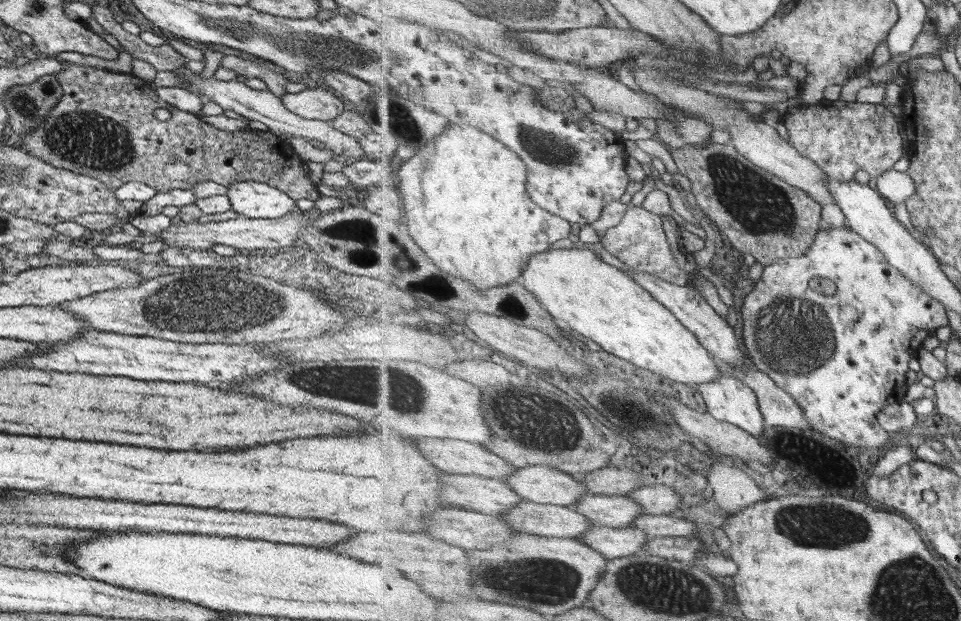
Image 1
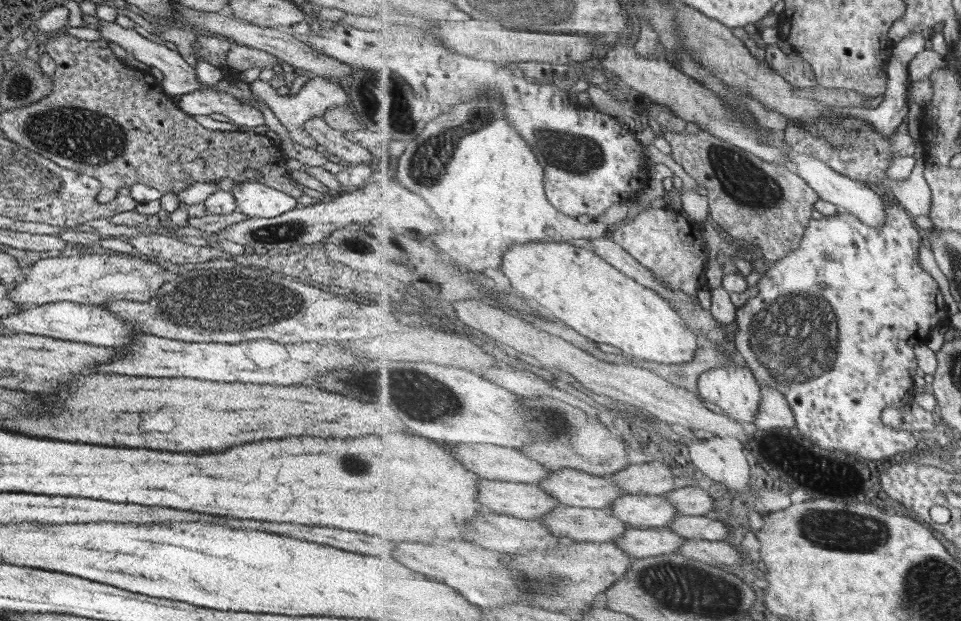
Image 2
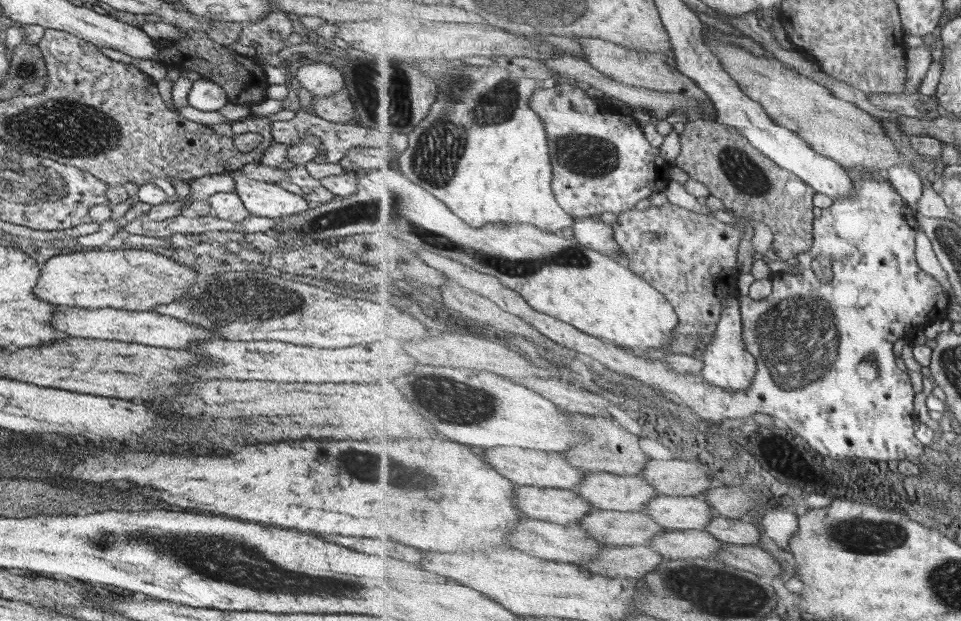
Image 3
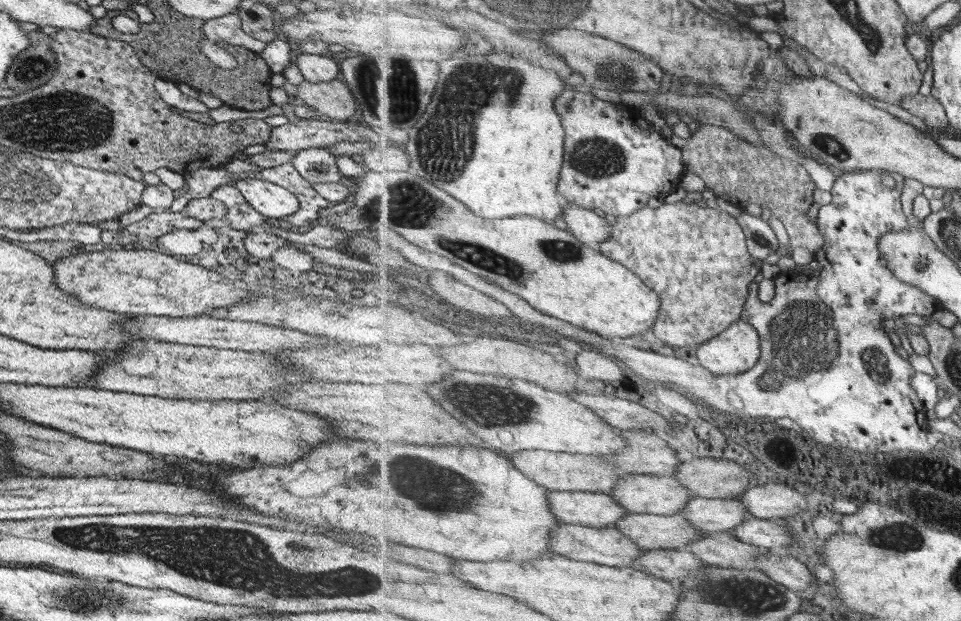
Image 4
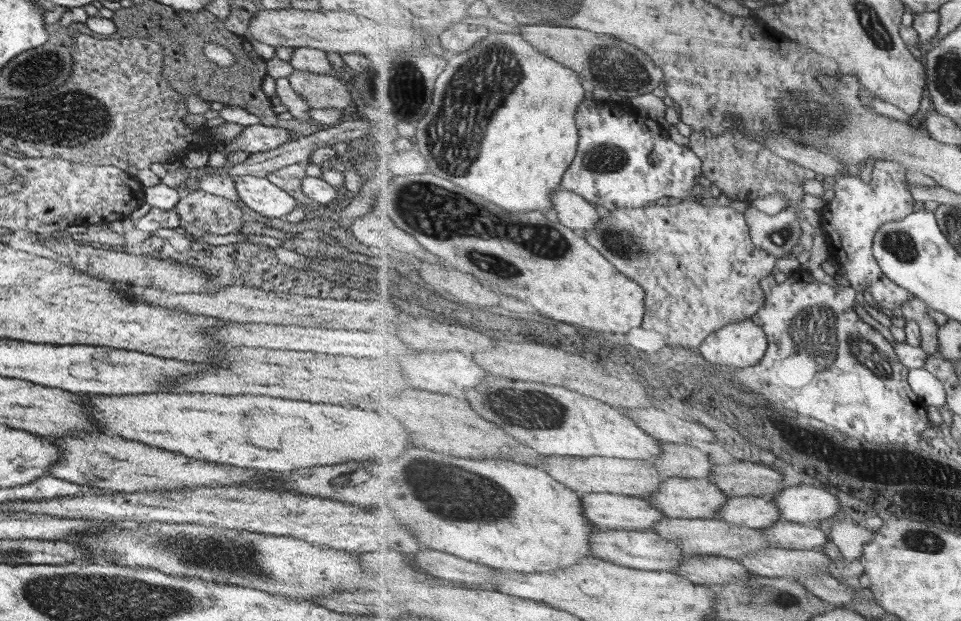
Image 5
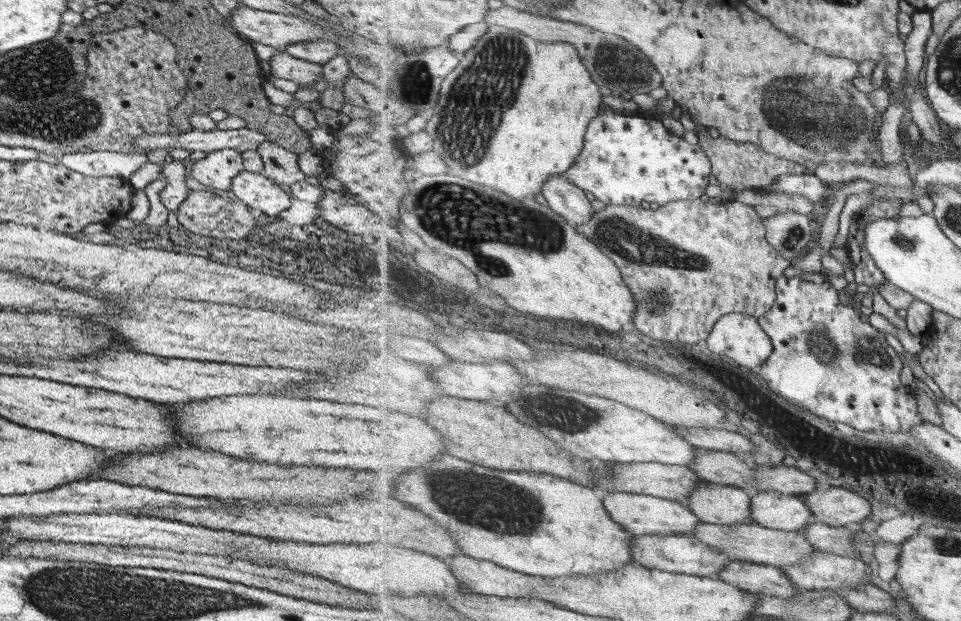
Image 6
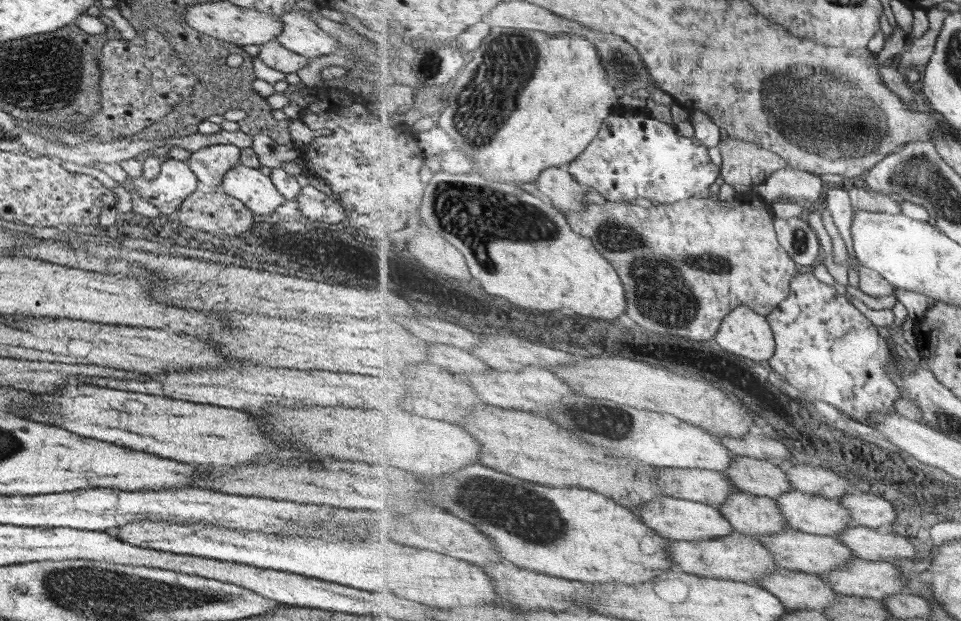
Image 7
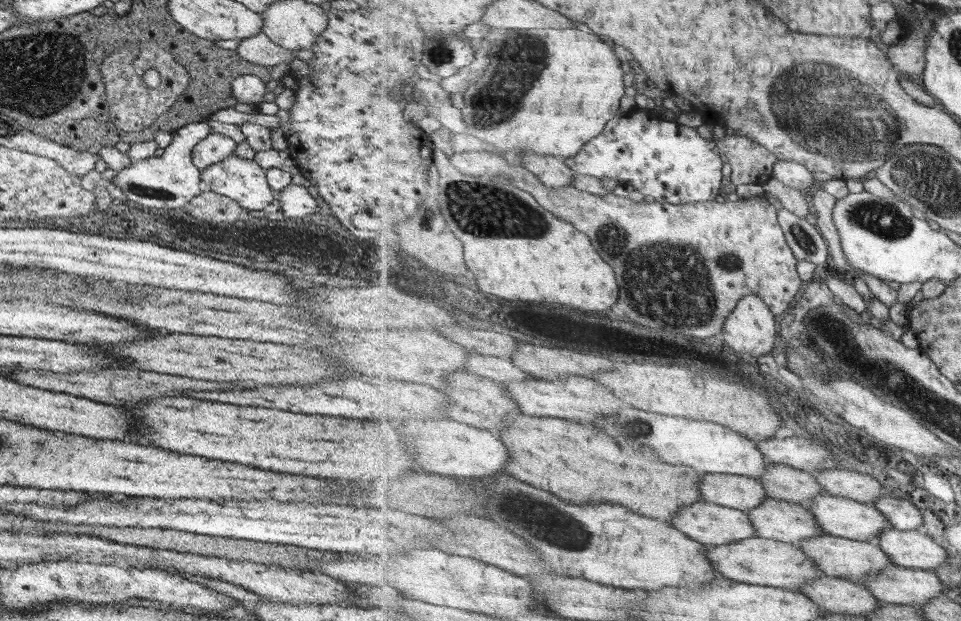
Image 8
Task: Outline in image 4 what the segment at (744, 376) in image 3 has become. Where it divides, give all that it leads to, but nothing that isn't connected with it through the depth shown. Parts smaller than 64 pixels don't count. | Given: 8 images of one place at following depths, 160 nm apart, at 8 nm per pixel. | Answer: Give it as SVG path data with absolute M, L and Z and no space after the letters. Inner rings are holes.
M743 320L700 344L697 349L699 364L716 375L747 372L761 357L762 338L759 331Z

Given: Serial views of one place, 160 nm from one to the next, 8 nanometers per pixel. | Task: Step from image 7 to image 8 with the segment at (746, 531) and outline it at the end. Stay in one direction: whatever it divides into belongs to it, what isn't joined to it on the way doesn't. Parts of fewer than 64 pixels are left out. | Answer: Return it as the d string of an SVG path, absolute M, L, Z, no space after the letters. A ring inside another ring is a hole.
M768 497L761 506L747 512L756 526L757 537L797 545L825 533L811 509L803 503Z

